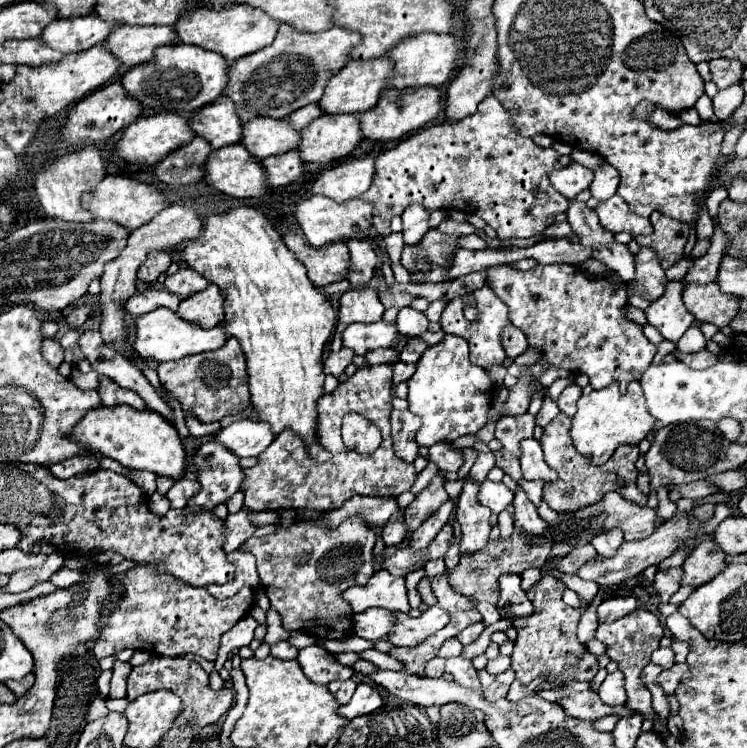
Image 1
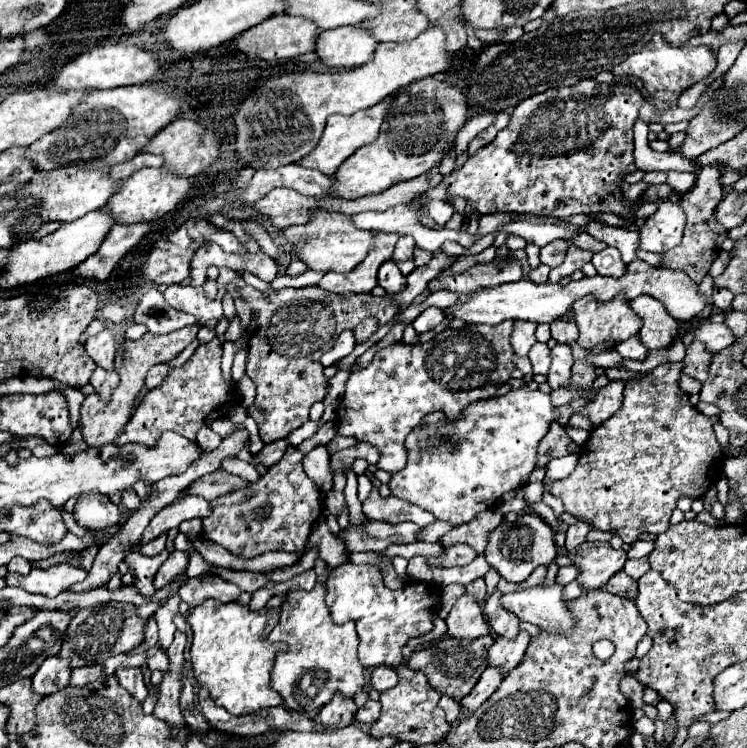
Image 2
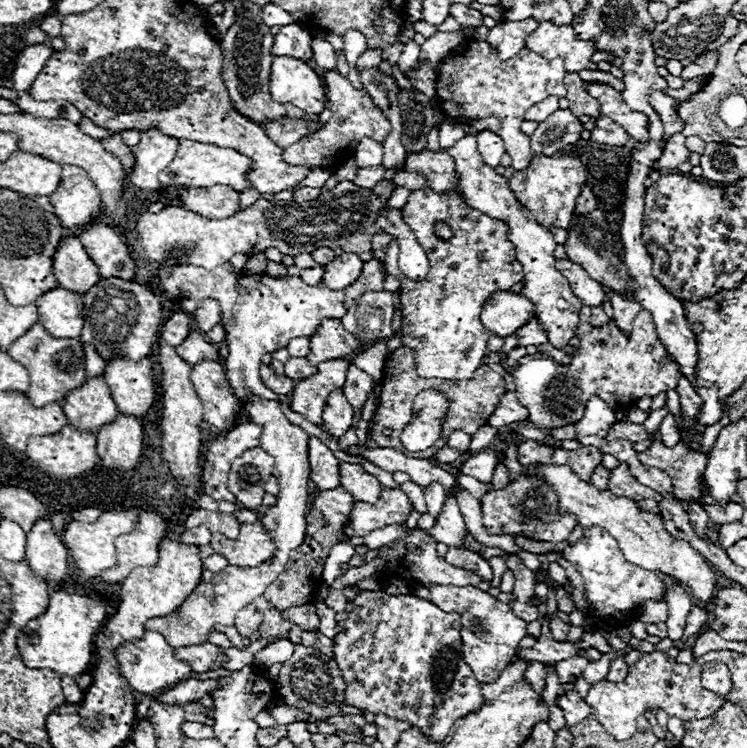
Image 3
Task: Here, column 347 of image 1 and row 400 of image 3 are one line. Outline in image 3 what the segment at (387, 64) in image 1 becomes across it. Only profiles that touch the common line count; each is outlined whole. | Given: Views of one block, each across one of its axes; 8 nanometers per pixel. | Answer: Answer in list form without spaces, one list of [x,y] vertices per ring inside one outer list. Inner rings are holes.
[[[88,378],[84,386],[66,396],[62,408],[68,424],[84,432],[96,432],[100,426],[114,422],[118,416],[116,404],[104,378]]]

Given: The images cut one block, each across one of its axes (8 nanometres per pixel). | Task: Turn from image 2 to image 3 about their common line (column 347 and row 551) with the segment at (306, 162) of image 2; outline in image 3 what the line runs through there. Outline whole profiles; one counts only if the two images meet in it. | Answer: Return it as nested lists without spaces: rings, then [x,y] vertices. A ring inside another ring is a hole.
[[[144,512],[130,534],[116,538],[116,566],[102,574],[104,582],[122,582],[134,568],[158,564],[158,546],[168,536],[166,520],[158,512]]]

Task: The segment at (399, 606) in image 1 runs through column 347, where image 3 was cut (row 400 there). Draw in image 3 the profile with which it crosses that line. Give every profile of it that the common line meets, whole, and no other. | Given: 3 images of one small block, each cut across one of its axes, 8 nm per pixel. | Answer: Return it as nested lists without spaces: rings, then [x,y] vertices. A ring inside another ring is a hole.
[[[590,398],[584,418],[578,420],[574,426],[576,426],[578,438],[584,438],[584,436],[606,438],[614,422],[616,422],[615,411],[610,410],[600,398]]]

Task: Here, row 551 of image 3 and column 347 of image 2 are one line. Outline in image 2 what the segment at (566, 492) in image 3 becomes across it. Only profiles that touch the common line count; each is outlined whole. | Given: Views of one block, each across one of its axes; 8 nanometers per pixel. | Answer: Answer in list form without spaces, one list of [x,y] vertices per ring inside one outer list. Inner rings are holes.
[[[316,584],[310,592],[290,590],[282,602],[282,612],[276,628],[270,632],[270,642],[286,642],[288,650],[276,654],[272,676],[272,688],[284,698],[290,710],[302,714],[314,714],[316,708],[332,700],[332,694],[340,690],[344,696],[354,696],[364,686],[364,666],[356,656],[358,634],[354,622],[334,624],[330,610],[324,602],[326,586]]]

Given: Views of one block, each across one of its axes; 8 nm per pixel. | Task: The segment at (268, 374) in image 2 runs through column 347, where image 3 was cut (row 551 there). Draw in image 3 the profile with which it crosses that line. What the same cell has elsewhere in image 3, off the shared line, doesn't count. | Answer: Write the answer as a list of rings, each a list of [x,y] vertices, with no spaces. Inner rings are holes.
[[[338,486],[338,490],[322,490],[318,492],[318,496],[314,498],[308,514],[306,514],[306,538],[304,542],[296,550],[294,554],[290,554],[290,562],[286,564],[286,570],[276,578],[274,586],[270,586],[270,590],[266,590],[266,594],[262,598],[258,598],[258,602],[252,602],[250,606],[246,606],[246,610],[242,610],[236,618],[236,628],[240,632],[242,638],[250,638],[256,634],[258,626],[262,624],[262,616],[268,610],[278,610],[284,612],[288,610],[288,606],[284,604],[308,604],[312,602],[312,598],[316,596],[314,592],[322,588],[322,572],[324,572],[324,564],[326,558],[330,554],[330,548],[334,544],[340,544],[346,540],[344,534],[344,526],[350,524],[350,512],[354,508],[354,498],[352,494],[346,494],[346,490],[342,490],[342,486]]]

